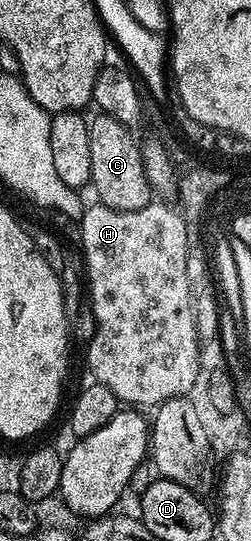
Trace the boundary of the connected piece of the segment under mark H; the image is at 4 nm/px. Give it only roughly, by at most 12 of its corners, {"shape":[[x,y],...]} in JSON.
{"shape":[[167,203],[82,211],[97,385],[187,395],[198,329]]}

